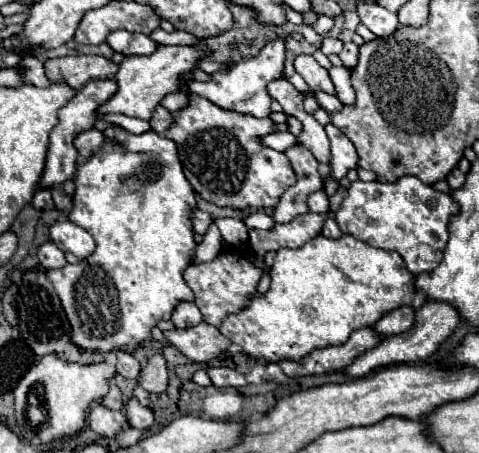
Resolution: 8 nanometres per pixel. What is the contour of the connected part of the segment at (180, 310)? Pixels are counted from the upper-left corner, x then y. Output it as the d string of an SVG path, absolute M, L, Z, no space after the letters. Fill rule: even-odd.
M180 302L172 312L172 324L176 328L188 328L202 322L202 314L194 302Z

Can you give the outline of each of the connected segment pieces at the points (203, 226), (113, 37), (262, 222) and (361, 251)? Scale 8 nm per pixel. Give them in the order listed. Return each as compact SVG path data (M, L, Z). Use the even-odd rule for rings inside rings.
M196 210L196 212L194 212L194 216L192 216L192 226L194 226L194 232L196 232L196 234L200 234L200 236L208 230L210 222L212 222L210 214L206 214L206 212L202 212L202 210Z
M110 32L106 38L106 44L124 56L142 56L152 54L156 50L156 42L152 42L146 34L132 34L132 32Z
M256 212L256 214L246 216L246 218L244 218L244 224L246 224L248 228L264 228L264 230L268 230L268 228L274 226L274 220L272 220L266 212Z
M320 234L308 240L302 248L280 248L274 256L270 278L272 282L266 296L256 294L248 308L228 316L220 326L220 332L230 342L242 346L248 356L264 358L266 362L278 362L282 358L300 360L314 348L346 344L354 330L376 324L380 316L386 316L402 304L410 304L414 298L414 276L408 272L402 256L398 252L374 248L350 234L336 240Z

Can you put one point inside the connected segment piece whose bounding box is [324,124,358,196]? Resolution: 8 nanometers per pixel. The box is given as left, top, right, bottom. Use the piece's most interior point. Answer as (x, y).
(344, 157)

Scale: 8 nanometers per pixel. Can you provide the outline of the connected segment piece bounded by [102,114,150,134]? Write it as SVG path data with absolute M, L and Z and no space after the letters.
M108 114L108 116L102 116L102 120L110 122L110 124L118 124L122 128L126 128L128 132L132 134L142 134L146 130L150 130L150 124L140 120L140 118L132 118L132 116L124 116L124 114Z

